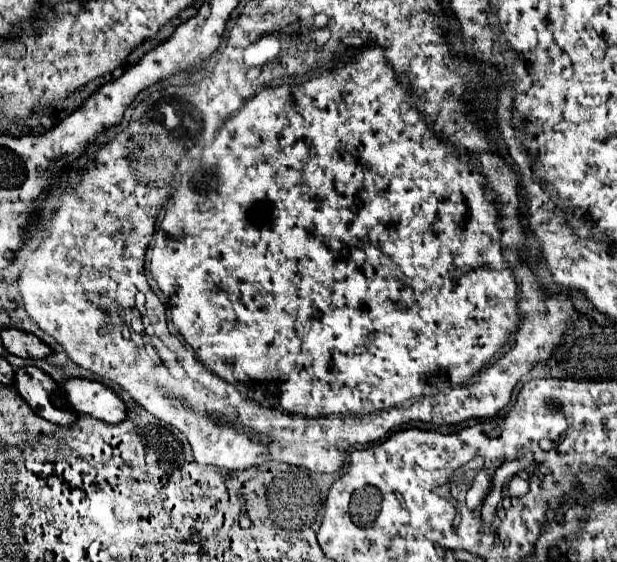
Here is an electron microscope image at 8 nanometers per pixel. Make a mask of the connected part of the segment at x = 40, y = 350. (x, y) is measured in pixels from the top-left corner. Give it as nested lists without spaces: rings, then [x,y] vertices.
[[[3,330],[1,340],[7,348],[7,352],[19,356],[19,358],[47,358],[53,354],[53,350],[41,342],[35,334],[23,332],[23,330]]]

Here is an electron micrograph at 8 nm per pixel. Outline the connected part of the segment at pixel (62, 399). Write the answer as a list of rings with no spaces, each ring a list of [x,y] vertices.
[[[67,380],[61,384],[61,396],[55,400],[59,406],[71,404],[75,412],[89,414],[107,424],[119,424],[127,416],[127,408],[123,400],[101,382],[91,380]]]

